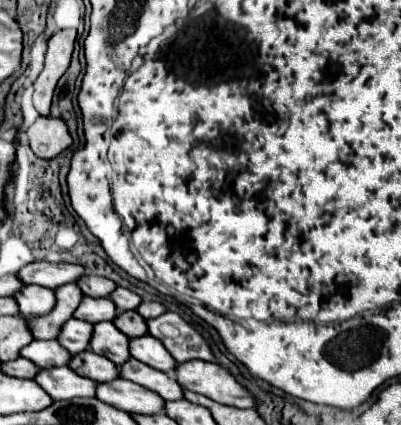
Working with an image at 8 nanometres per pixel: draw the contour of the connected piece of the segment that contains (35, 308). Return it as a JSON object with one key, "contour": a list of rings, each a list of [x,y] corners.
{"contour":[[[28,285],[16,295],[16,301],[24,315],[40,317],[40,315],[48,315],[54,309],[56,295],[54,295],[54,289],[40,287],[40,285]]]}

